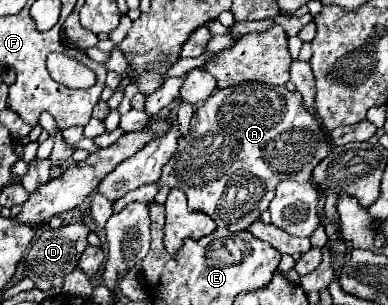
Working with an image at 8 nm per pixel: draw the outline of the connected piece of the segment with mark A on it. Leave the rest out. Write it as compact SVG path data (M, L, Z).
M243 81L243 85L217 89L195 111L191 129L183 139L179 139L179 147L173 153L171 161L165 165L157 187L183 189L191 211L205 213L217 223L217 227L225 227L237 233L245 231L269 207L279 181L309 181L313 169L323 161L323 157L329 155L329 151L331 147L327 143L325 129L317 123L315 117L305 111L297 91L291 93L287 87Z

